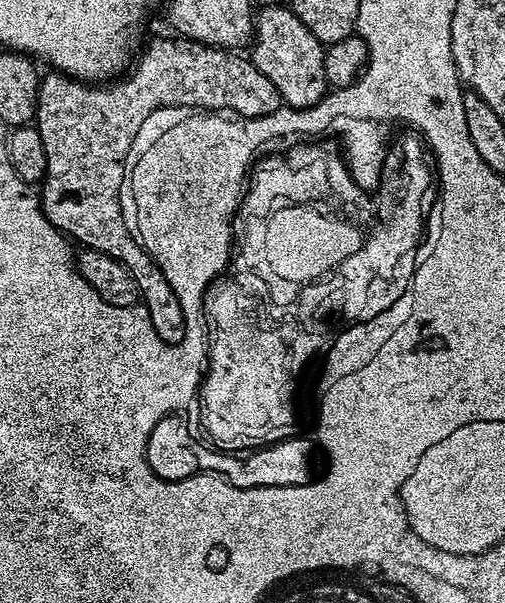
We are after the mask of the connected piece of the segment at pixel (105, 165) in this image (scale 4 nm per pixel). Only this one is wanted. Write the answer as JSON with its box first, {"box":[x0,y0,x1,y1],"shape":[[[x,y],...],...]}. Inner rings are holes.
{"box":[36,36,284,345],"shape":[[[169,36],[158,37],[150,42],[147,40],[144,48],[137,54],[133,68],[109,83],[75,81],[64,73],[47,72],[47,77],[45,74],[38,83],[36,128],[43,140],[44,155],[47,156],[46,176],[40,184],[42,214],[53,223],[59,233],[67,238],[75,237],[82,244],[80,246],[118,260],[136,281],[141,304],[148,311],[151,330],[160,335],[164,343],[179,345],[185,337],[185,319],[176,292],[172,291],[157,263],[136,240],[131,226],[126,226],[126,213],[122,210],[124,186],[128,181],[126,156],[129,155],[142,124],[161,105],[187,105],[187,110],[190,111],[225,111],[239,117],[263,117],[283,108],[284,102],[280,91],[276,91],[276,86],[264,76],[264,71],[257,69],[249,56],[229,49],[217,49],[199,41],[189,41],[186,37]]]}

